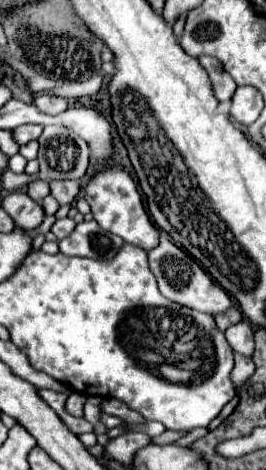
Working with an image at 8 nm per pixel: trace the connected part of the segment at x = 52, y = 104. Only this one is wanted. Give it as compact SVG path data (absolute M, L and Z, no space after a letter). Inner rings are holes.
M40 95L36 97L36 107L44 113L52 113L52 115L58 115L58 113L64 113L68 109L68 103L64 97L56 97L56 95Z

